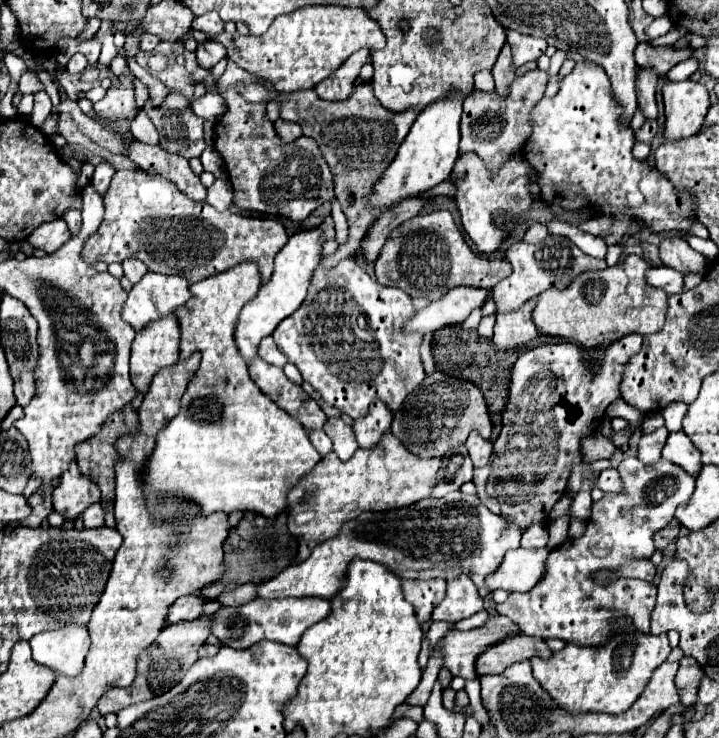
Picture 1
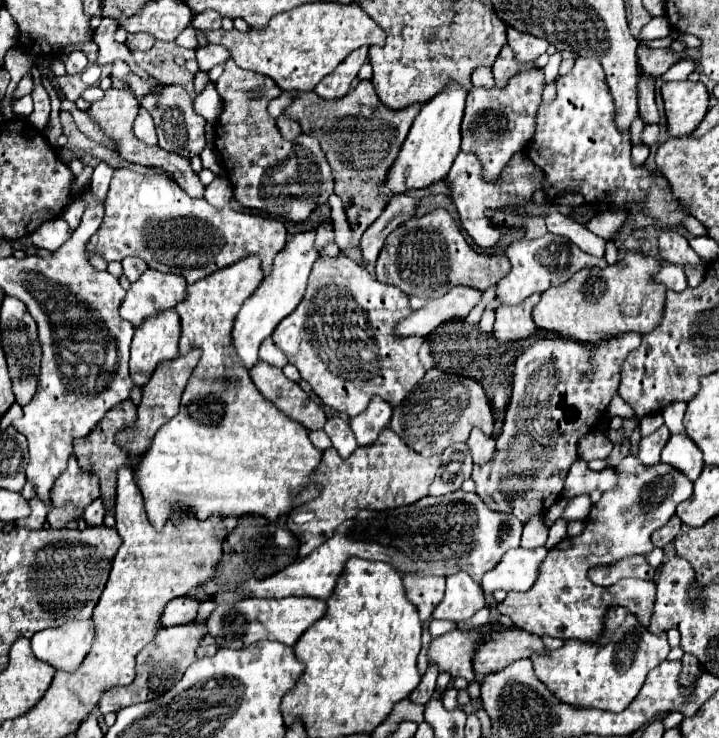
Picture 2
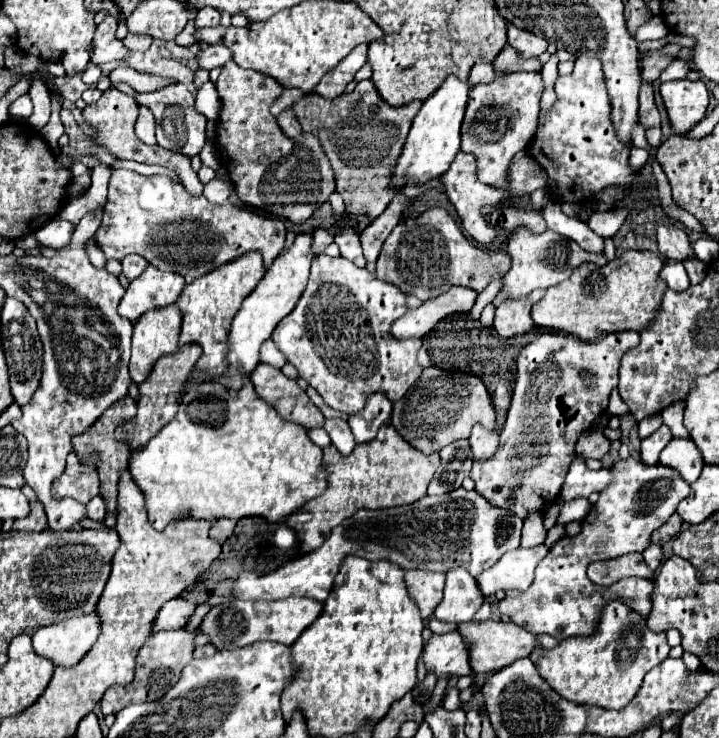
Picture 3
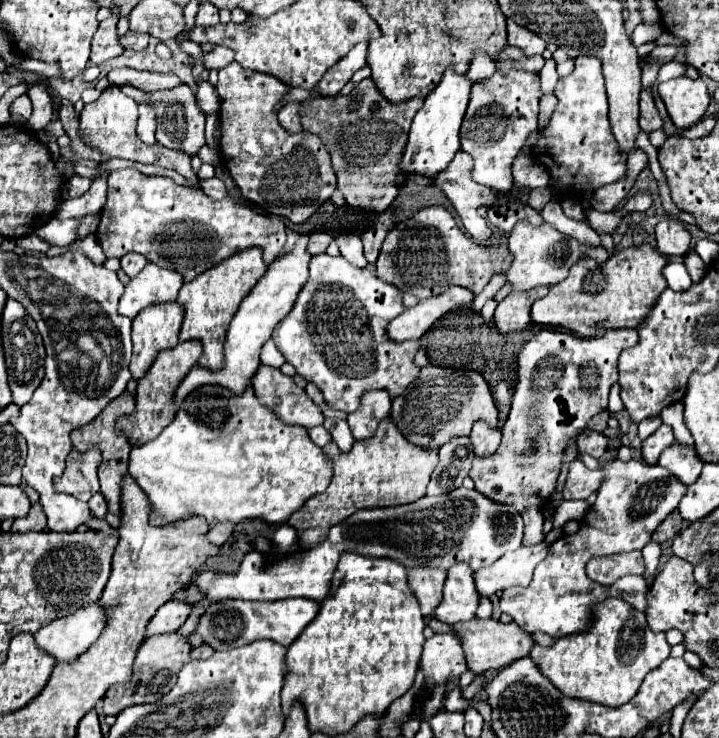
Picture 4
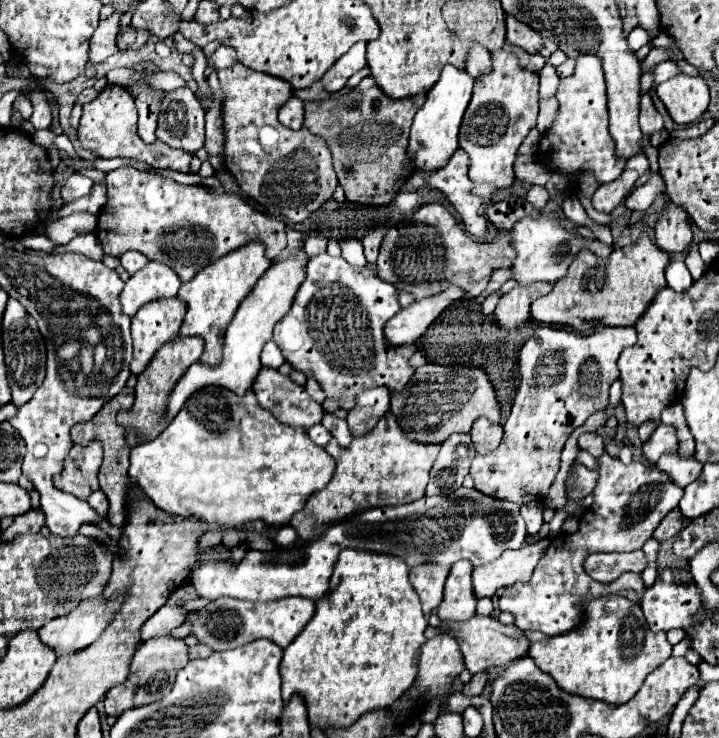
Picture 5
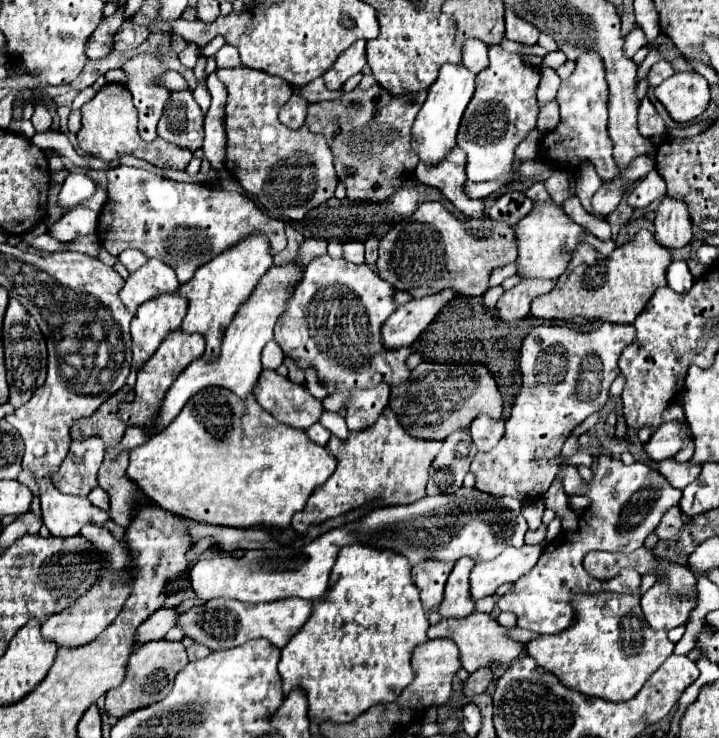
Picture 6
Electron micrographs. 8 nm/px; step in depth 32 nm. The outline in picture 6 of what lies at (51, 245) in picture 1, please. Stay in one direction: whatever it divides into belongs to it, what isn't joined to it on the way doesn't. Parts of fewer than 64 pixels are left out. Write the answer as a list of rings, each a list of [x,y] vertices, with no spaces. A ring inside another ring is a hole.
[[[74,208],[48,228],[48,234],[58,242],[72,242],[76,236],[96,234],[98,214],[90,208]]]

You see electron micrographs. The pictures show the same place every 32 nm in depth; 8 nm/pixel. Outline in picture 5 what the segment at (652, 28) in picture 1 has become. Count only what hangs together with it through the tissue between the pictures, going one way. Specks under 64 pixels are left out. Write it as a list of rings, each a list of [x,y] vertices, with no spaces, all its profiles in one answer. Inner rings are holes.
[[[642,26],[634,28],[634,30],[630,32],[630,36],[628,36],[628,44],[630,44],[630,48],[632,48],[632,50],[638,50],[640,46],[648,44],[650,40],[652,40],[652,36],[650,36],[650,34],[648,34],[648,30],[646,30],[646,28],[642,28]]]

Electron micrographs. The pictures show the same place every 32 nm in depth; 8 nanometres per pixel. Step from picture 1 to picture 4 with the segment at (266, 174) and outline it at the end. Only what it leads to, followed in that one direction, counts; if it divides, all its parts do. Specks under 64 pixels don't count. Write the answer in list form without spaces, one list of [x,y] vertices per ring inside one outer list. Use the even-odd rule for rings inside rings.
[[[230,62],[230,66],[224,66],[220,70],[220,78],[216,84],[222,108],[220,108],[220,152],[224,158],[224,164],[236,182],[240,194],[244,200],[254,202],[264,212],[280,218],[288,218],[294,224],[300,224],[308,220],[336,190],[336,174],[330,164],[330,156],[326,154],[326,148],[322,146],[320,138],[310,132],[298,132],[288,134],[274,114],[274,106],[282,100],[282,96],[288,92],[282,82],[276,78],[270,78],[268,74],[260,74],[254,70],[246,70],[238,66],[238,62]]]

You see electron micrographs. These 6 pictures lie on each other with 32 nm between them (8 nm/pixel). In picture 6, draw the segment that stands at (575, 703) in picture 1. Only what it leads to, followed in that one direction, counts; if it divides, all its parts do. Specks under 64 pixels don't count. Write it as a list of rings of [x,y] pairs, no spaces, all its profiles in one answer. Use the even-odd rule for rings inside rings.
[[[648,571],[642,576],[640,594],[626,596],[602,592],[596,596],[576,596],[572,602],[576,612],[574,624],[560,634],[540,636],[528,642],[528,654],[540,668],[552,672],[570,690],[610,702],[626,702],[634,698],[646,678],[660,668],[674,650],[666,632],[650,630],[640,608],[642,592],[654,582],[656,574]]]

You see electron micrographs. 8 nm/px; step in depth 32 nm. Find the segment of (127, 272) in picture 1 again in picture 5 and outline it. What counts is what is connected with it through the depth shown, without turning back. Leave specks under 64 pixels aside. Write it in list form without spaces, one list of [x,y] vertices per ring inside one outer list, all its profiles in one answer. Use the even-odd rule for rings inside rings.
[[[126,252],[126,254],[120,256],[120,262],[122,262],[124,270],[126,270],[130,276],[134,276],[134,274],[148,262],[148,258],[146,258],[144,254],[138,254],[138,252]]]

